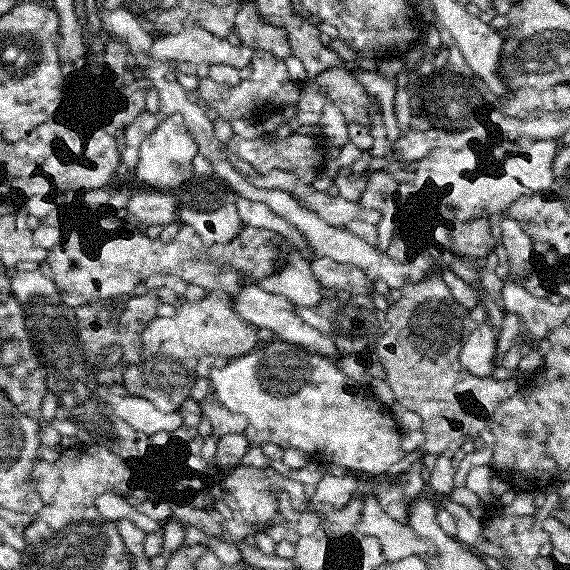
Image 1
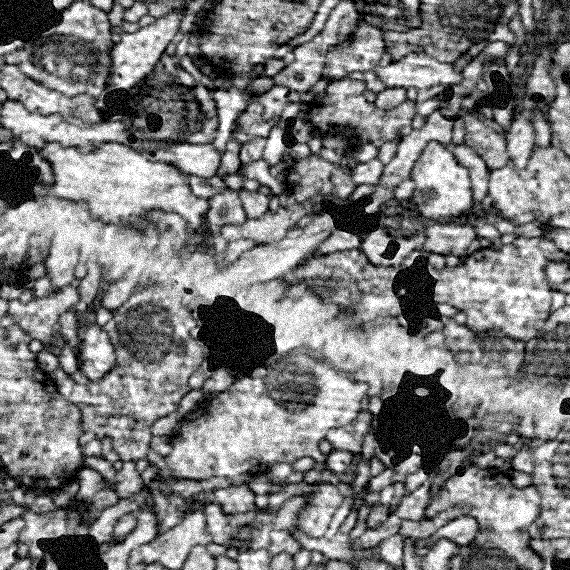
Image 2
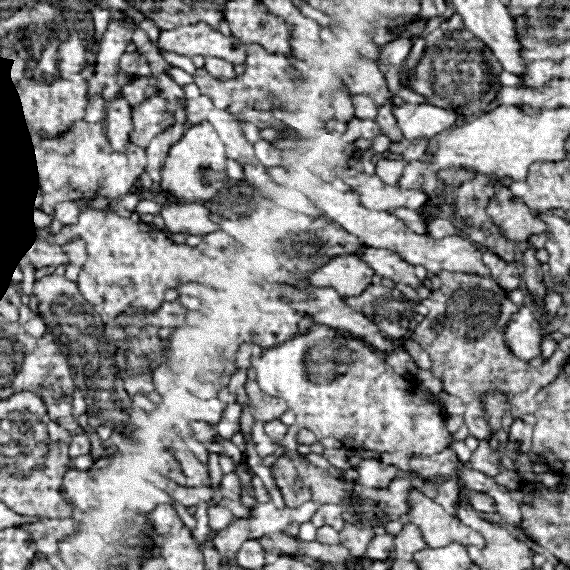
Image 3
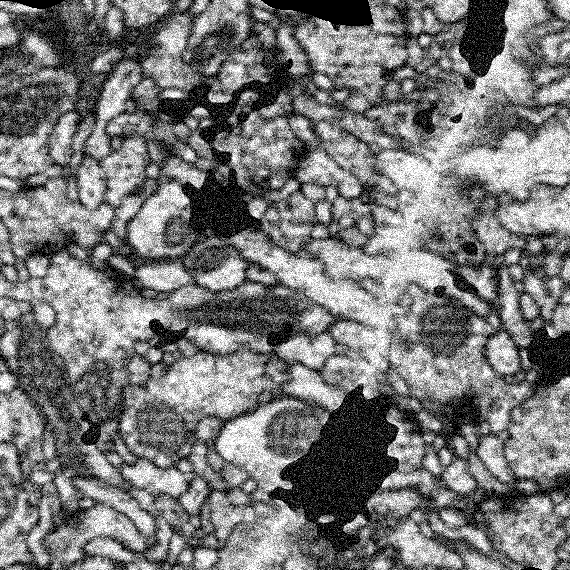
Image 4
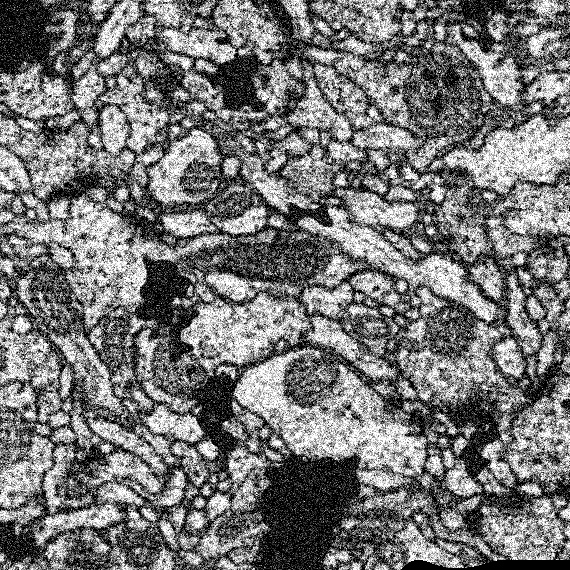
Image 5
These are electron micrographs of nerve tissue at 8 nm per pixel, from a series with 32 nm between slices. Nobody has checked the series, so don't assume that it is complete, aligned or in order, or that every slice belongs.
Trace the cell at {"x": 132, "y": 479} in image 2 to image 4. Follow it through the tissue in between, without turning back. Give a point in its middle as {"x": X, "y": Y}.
{"x": 457, "y": 478}

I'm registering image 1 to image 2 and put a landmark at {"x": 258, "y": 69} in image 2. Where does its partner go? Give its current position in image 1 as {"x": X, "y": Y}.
{"x": 357, "y": 52}

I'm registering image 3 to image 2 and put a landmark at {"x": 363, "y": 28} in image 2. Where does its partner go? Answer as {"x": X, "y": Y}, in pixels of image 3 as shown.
{"x": 249, "y": 0}

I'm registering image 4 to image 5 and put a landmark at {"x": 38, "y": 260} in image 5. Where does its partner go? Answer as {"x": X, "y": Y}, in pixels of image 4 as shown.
{"x": 19, "y": 318}

